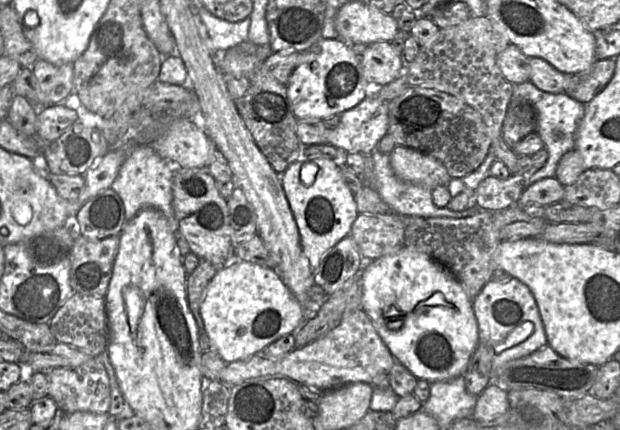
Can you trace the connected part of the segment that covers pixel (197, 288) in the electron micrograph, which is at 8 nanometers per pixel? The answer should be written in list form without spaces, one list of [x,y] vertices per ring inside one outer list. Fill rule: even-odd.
[[[200,259],[197,267],[186,277],[187,302],[198,326],[199,342],[202,353],[208,350],[214,350],[214,348],[209,341],[200,315],[200,304],[209,282],[221,268],[223,268],[222,264],[216,264],[206,259]]]

